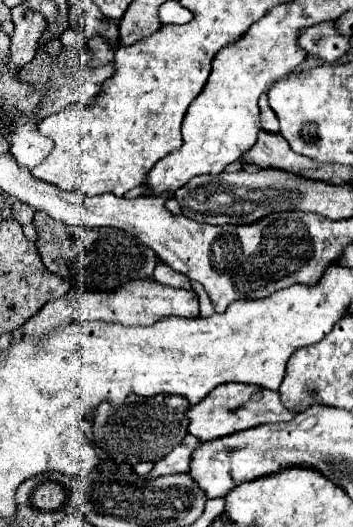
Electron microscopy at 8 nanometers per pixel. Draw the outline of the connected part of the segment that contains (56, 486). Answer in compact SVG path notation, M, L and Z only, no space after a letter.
M46 481L40 487L36 487L34 497L32 497L32 505L40 511L56 511L62 507L64 497L66 497L66 493L60 483Z

